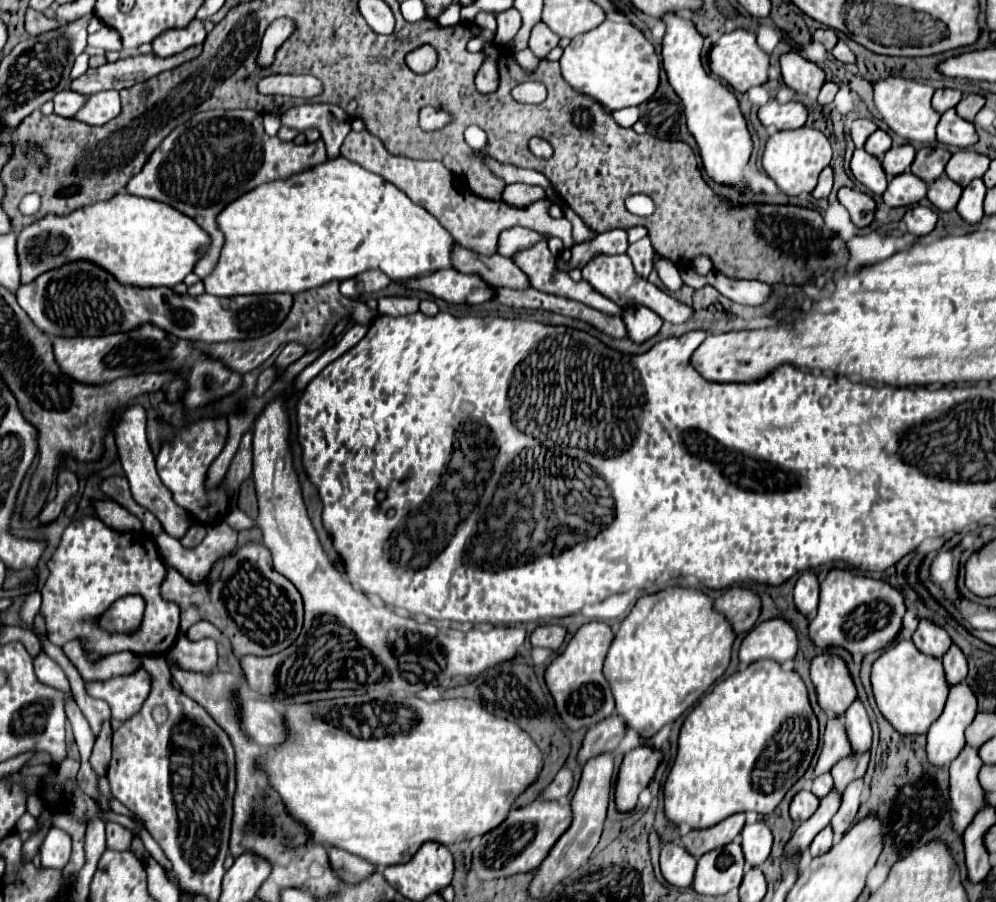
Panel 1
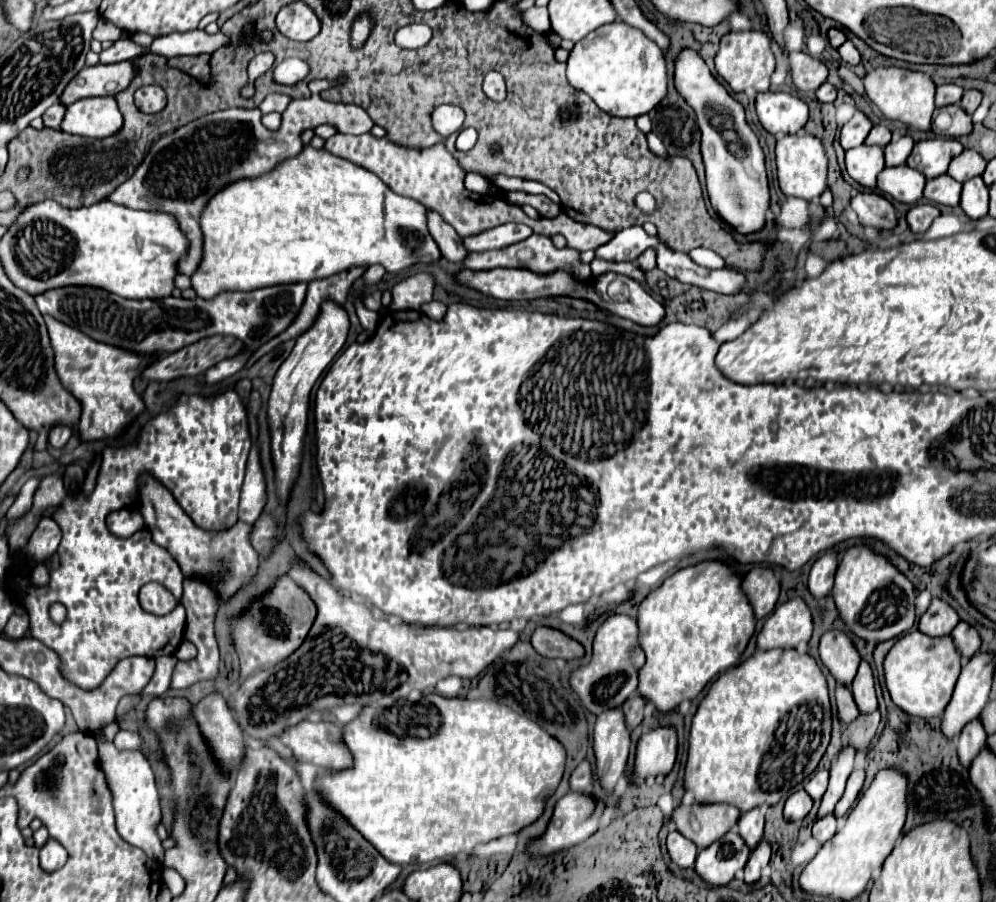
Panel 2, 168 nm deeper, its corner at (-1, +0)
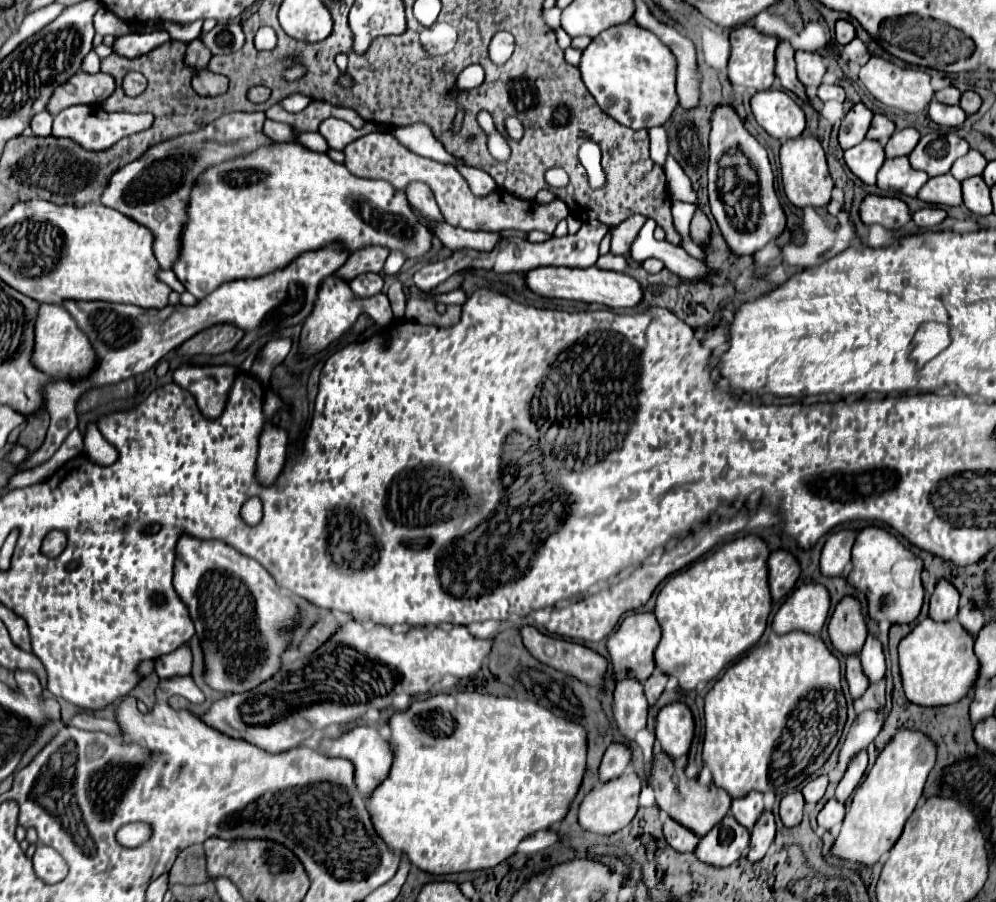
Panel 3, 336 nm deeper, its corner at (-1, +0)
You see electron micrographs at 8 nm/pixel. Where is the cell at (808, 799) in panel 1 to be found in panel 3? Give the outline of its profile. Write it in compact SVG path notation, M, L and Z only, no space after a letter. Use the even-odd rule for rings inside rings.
M800 790L786 794L780 802L780 820L784 822L784 826L800 824L802 808L804 808L804 796Z

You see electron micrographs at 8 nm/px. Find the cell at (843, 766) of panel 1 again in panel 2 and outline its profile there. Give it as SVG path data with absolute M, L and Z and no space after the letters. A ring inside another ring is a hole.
M874 710L872 714L860 714L854 722L850 722L848 728L842 730L842 744L854 744L858 750L862 750L876 734L880 722L880 710Z

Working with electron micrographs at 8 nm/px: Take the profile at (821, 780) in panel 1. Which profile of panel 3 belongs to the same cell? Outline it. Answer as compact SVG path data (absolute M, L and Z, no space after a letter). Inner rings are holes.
M822 774L822 776L816 776L814 780L810 780L804 788L802 788L802 794L806 798L806 804L808 806L814 806L826 792L826 786L828 786L828 776Z

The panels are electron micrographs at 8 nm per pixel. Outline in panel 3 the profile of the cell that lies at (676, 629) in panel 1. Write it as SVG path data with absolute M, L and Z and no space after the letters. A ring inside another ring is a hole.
M756 536L734 538L722 548L706 554L704 560L694 562L692 566L676 572L658 592L654 616L662 628L662 638L654 650L656 670L678 678L680 690L696 690L700 682L710 682L716 678L728 664L732 664L740 654L750 650L760 636L764 634L766 620L772 608L770 590L766 586L766 544Z

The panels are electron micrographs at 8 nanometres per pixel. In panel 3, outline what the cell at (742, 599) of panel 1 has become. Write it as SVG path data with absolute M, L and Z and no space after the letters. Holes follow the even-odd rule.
M776 550L770 554L770 558L768 558L768 586L770 586L770 594L772 594L774 602L784 598L794 588L798 574L800 574L800 568L792 554L788 554L784 550Z

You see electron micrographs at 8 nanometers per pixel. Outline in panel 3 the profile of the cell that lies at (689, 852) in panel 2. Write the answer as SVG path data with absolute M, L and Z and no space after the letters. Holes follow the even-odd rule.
M666 818L666 822L664 822L664 836L666 836L668 844L678 852L694 852L700 842L696 834L692 834L684 826L678 826L672 818Z

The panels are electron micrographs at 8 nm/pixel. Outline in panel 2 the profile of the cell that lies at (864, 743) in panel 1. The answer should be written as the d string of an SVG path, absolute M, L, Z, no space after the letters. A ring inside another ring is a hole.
M866 660L860 662L860 668L858 668L858 674L852 682L852 692L854 692L854 700L860 708L860 712L864 714L870 714L878 708L878 702L876 702L876 688L874 688L874 676L872 676L872 668Z

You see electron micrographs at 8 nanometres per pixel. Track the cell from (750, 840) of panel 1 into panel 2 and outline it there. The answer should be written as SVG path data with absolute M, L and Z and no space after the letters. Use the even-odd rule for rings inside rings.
M762 808L748 810L748 812L742 814L742 818L738 818L738 834L746 840L746 844L750 848L758 846L758 842L764 836L764 814L762 814Z

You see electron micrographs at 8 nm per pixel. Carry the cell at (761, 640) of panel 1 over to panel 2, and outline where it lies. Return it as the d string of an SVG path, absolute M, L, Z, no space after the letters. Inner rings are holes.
M796 596L780 604L764 622L758 634L758 648L806 648L812 636L814 624L806 602Z

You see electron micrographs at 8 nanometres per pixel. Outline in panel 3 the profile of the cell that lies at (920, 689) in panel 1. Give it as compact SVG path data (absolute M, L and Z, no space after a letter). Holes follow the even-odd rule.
M930 618L922 620L906 638L900 640L900 678L904 696L908 702L918 706L946 706L964 698L978 672L978 662L974 656L974 636L970 636L958 620L954 622L934 622Z

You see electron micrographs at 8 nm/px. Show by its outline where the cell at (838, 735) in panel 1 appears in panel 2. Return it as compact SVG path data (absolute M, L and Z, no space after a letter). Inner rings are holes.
M838 684L838 688L836 688L836 702L838 702L840 724L842 724L842 726L848 726L848 724L860 714L860 712L858 712L858 706L856 706L856 702L854 702L854 696L852 696L850 686Z

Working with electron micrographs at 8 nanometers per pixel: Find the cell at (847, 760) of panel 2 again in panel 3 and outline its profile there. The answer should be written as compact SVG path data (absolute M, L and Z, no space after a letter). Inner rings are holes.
M868 710L864 714L860 714L854 724L850 726L850 732L844 740L844 746L840 748L840 754L838 754L838 764L836 764L836 772L844 774L848 764L852 762L852 758L866 750L868 744L878 736L884 720L880 718L882 712L874 712L874 710Z

